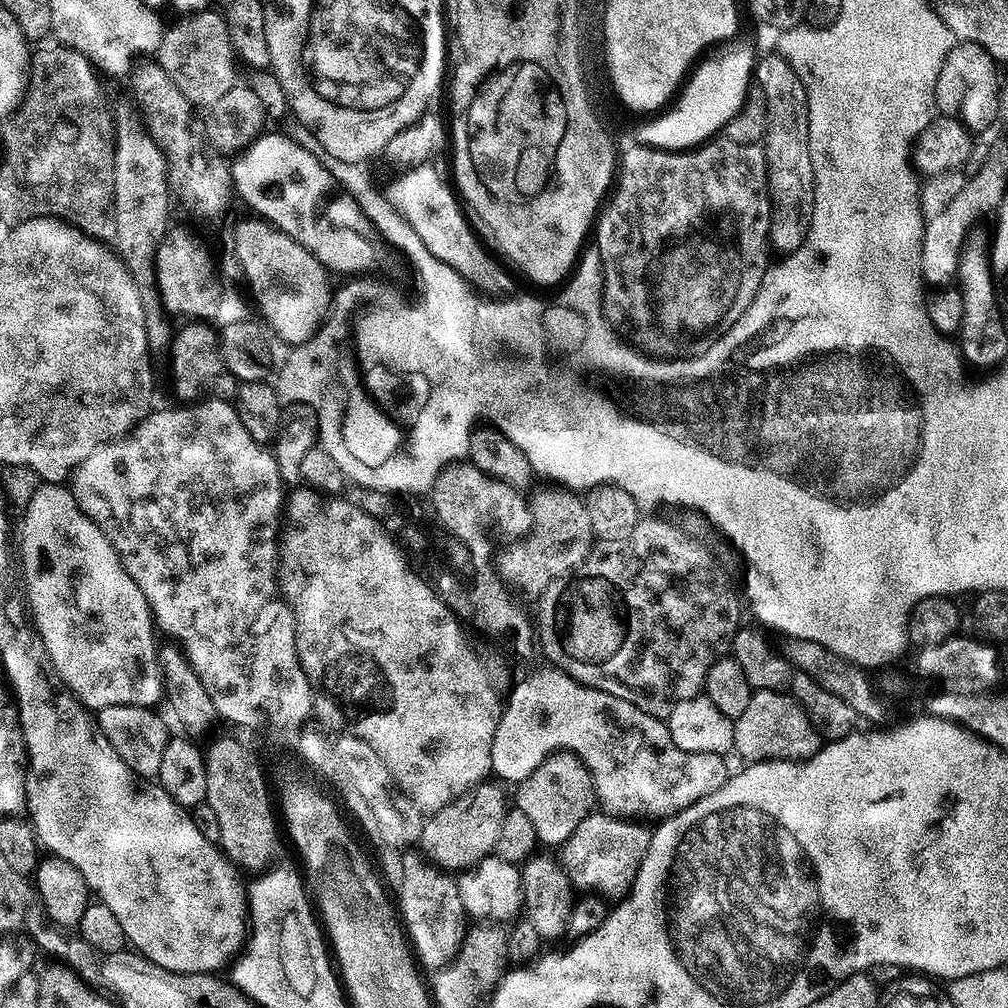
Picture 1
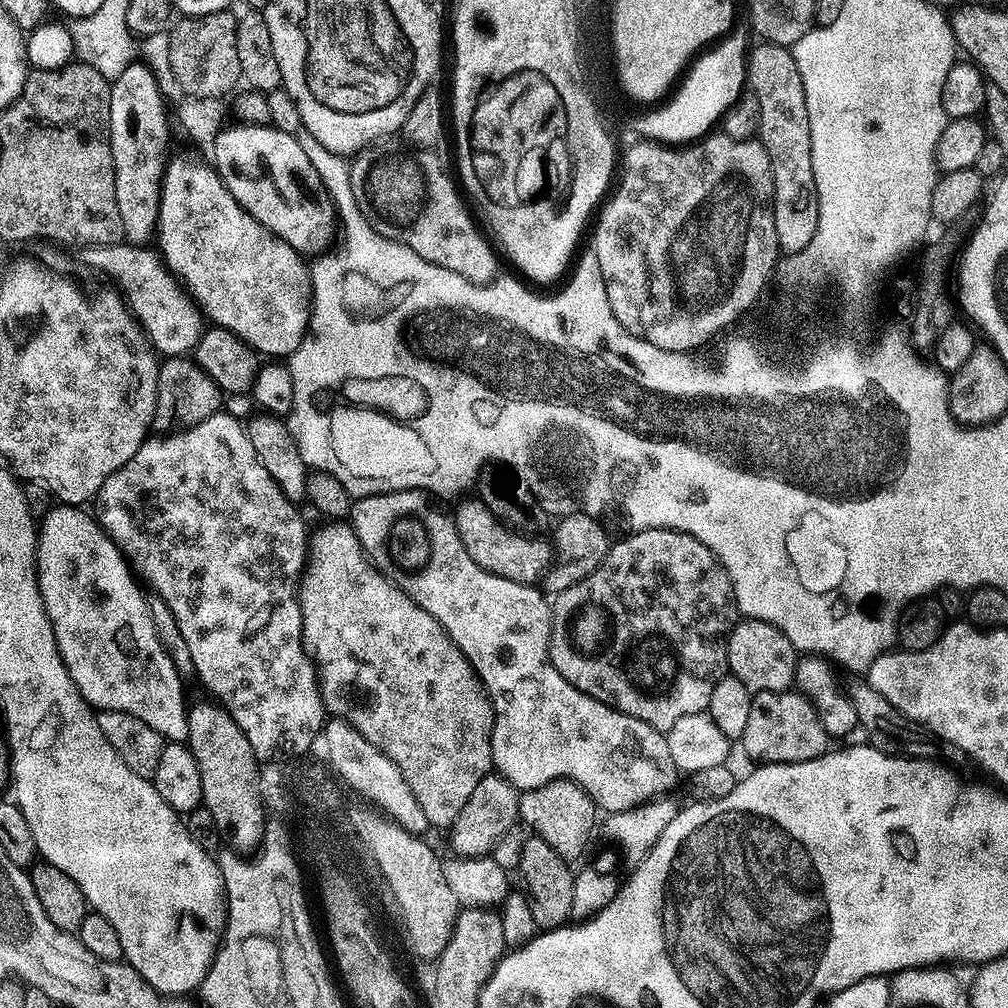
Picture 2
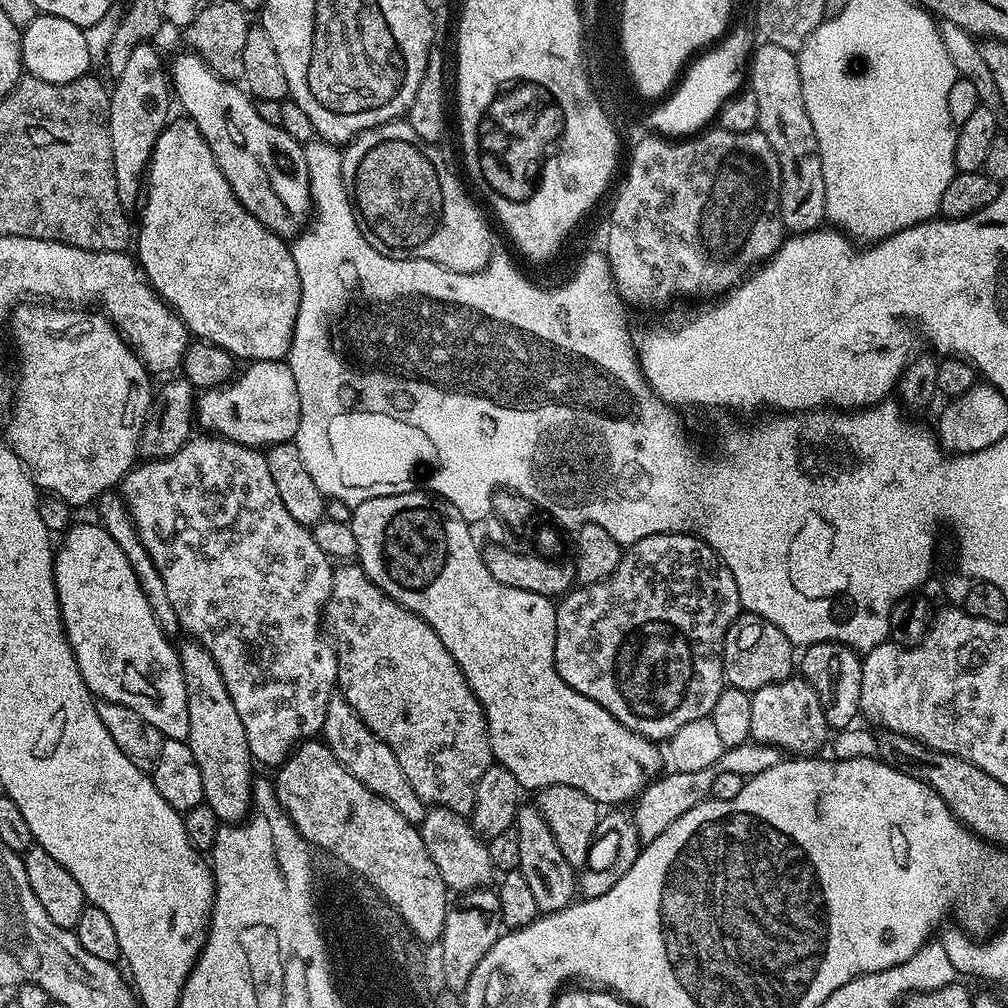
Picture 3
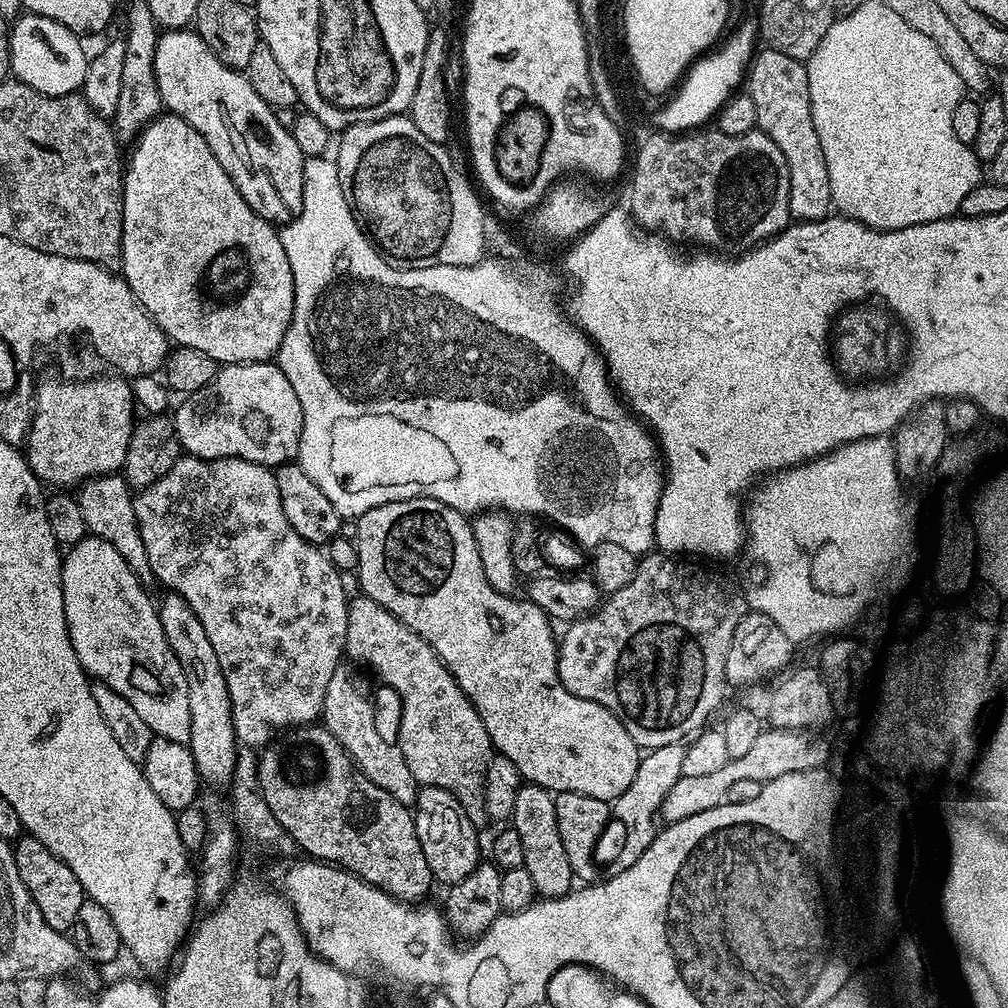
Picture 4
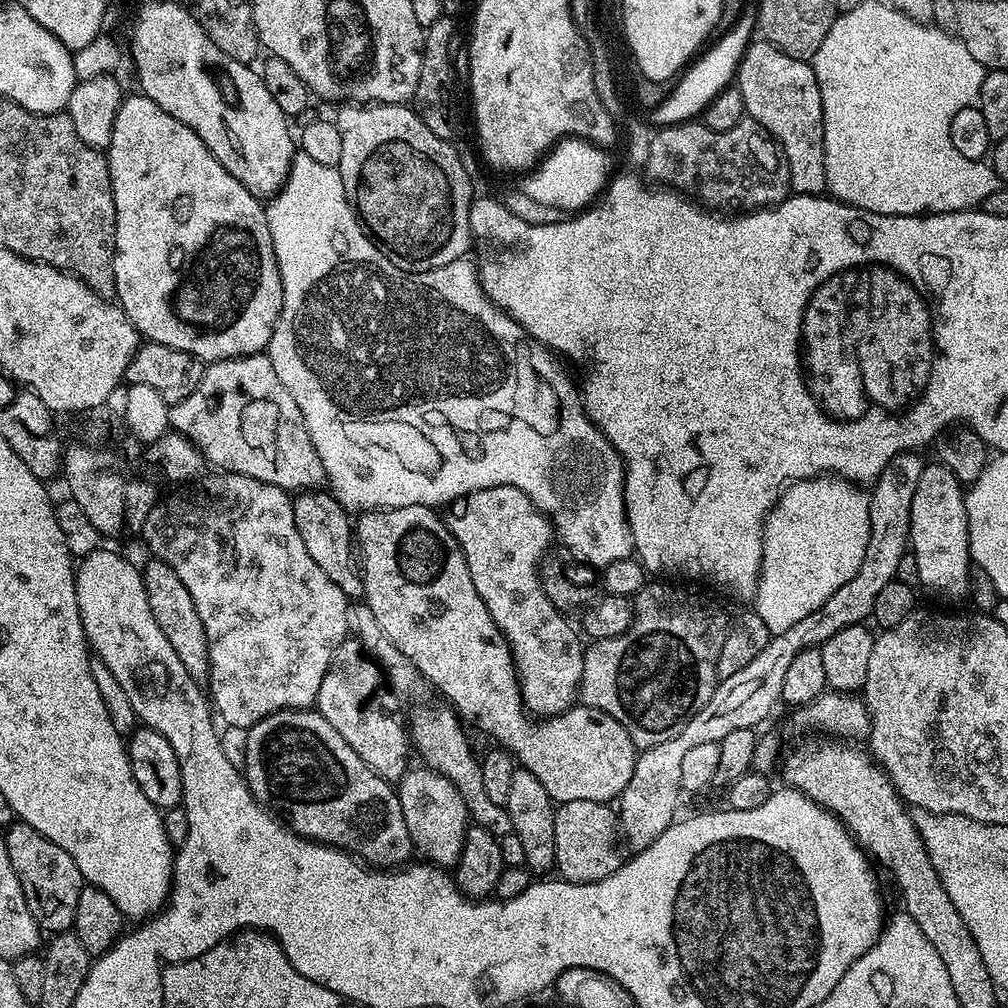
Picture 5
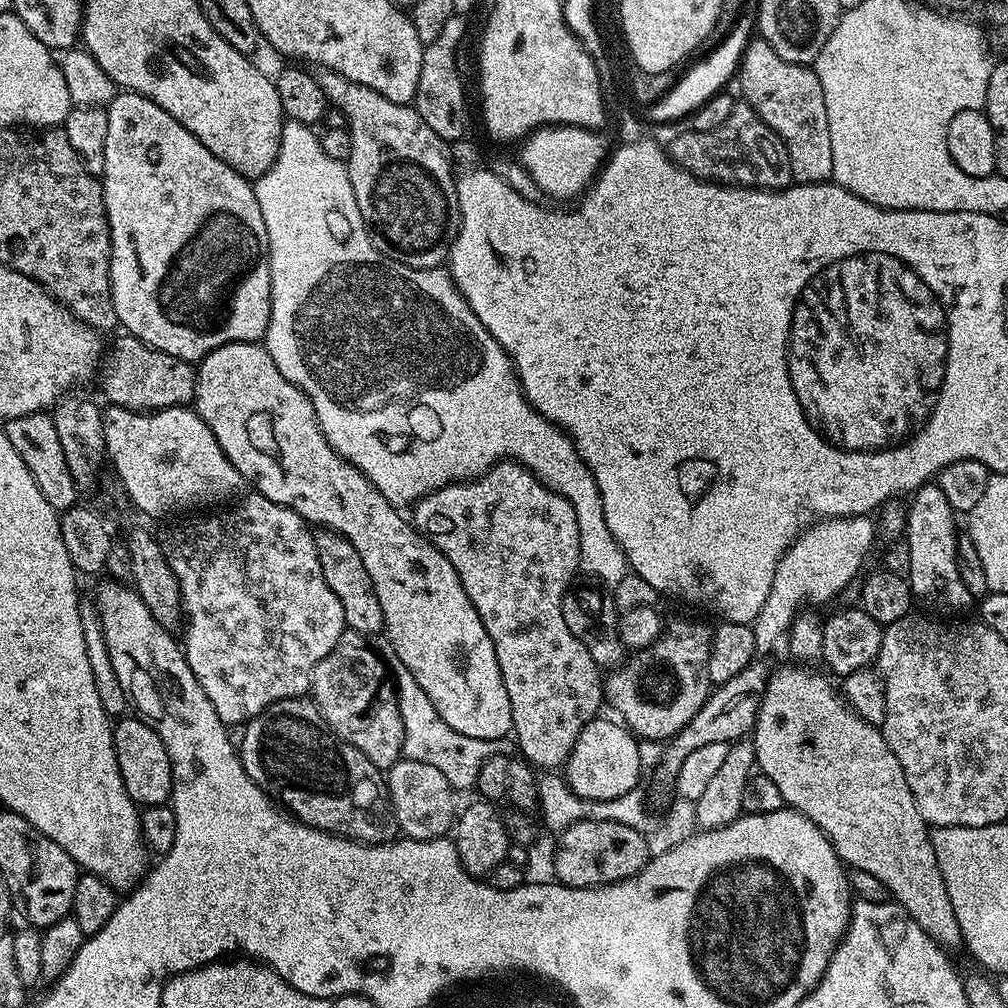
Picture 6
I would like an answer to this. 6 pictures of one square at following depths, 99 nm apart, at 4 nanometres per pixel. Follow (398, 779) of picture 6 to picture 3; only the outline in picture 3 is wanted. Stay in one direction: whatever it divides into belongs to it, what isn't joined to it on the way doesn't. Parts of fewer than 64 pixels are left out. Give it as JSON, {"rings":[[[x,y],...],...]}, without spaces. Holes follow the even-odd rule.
{"rings":[[[429,807],[424,814],[424,820],[418,826],[420,837],[434,858],[434,866],[438,866],[438,874],[442,874],[442,882],[453,893],[471,892],[474,888],[485,887],[488,879],[494,876],[490,862],[488,845],[473,831],[471,823],[449,808]]]}

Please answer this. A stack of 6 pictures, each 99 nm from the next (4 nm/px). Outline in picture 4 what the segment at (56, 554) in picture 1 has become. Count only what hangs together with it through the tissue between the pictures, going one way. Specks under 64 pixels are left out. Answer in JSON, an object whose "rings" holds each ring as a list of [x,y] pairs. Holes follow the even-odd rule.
{"rings":[[[91,534],[63,553],[60,569],[70,642],[74,642],[74,654],[78,654],[78,662],[85,672],[93,681],[110,686],[114,694],[122,694],[153,734],[170,742],[187,744],[190,738],[190,690],[186,686],[186,674],[182,674],[182,666],[166,642],[157,605],[148,597],[149,589],[141,584],[126,558],[122,558],[110,542]]]}

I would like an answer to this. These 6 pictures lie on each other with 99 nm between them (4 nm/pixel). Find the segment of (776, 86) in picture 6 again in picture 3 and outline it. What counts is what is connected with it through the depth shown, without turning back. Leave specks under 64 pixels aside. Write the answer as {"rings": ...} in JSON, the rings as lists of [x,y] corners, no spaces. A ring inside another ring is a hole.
{"rings":[[[761,43],[750,56],[750,90],[758,94],[758,130],[770,142],[780,167],[780,217],[789,233],[814,232],[825,223],[826,178],[822,178],[822,158],[818,150],[818,138],[814,126],[810,126],[810,114],[806,114],[806,102],[802,98],[802,78],[797,53],[782,46]]]}

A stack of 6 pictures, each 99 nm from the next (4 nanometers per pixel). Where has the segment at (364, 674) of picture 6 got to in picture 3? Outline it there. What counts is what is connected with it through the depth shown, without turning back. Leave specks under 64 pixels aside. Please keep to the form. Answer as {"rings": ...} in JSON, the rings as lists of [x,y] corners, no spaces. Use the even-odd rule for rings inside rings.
{"rings":[[[339,694],[333,695],[332,701],[328,703],[322,739],[338,758],[338,762],[342,762],[342,766],[346,766],[346,770],[350,770],[350,774],[354,774],[354,778],[362,782],[362,786],[378,794],[378,798],[390,802],[390,806],[394,806],[394,810],[398,810],[398,814],[402,814],[406,822],[420,825],[424,820],[426,805],[422,798],[418,798],[418,794],[414,794],[410,778],[402,774],[402,766],[398,766],[394,750],[390,750],[390,746],[386,746],[382,738],[378,738],[369,730],[366,722],[358,718],[356,711]]]}

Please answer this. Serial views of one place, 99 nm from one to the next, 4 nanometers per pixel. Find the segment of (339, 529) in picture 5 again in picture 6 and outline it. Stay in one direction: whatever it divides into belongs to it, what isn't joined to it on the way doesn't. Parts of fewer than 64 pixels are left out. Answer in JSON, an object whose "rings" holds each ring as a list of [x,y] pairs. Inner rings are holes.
{"rings":[[[320,530],[315,533],[318,562],[322,566],[322,578],[326,578],[326,586],[334,590],[338,602],[342,602],[342,614],[345,625],[353,632],[359,632],[365,638],[371,638],[375,632],[384,632],[382,606],[378,606],[378,594],[374,590],[374,582],[370,582],[370,573],[362,566],[362,558],[358,550],[345,536],[337,536],[331,530]]]}

